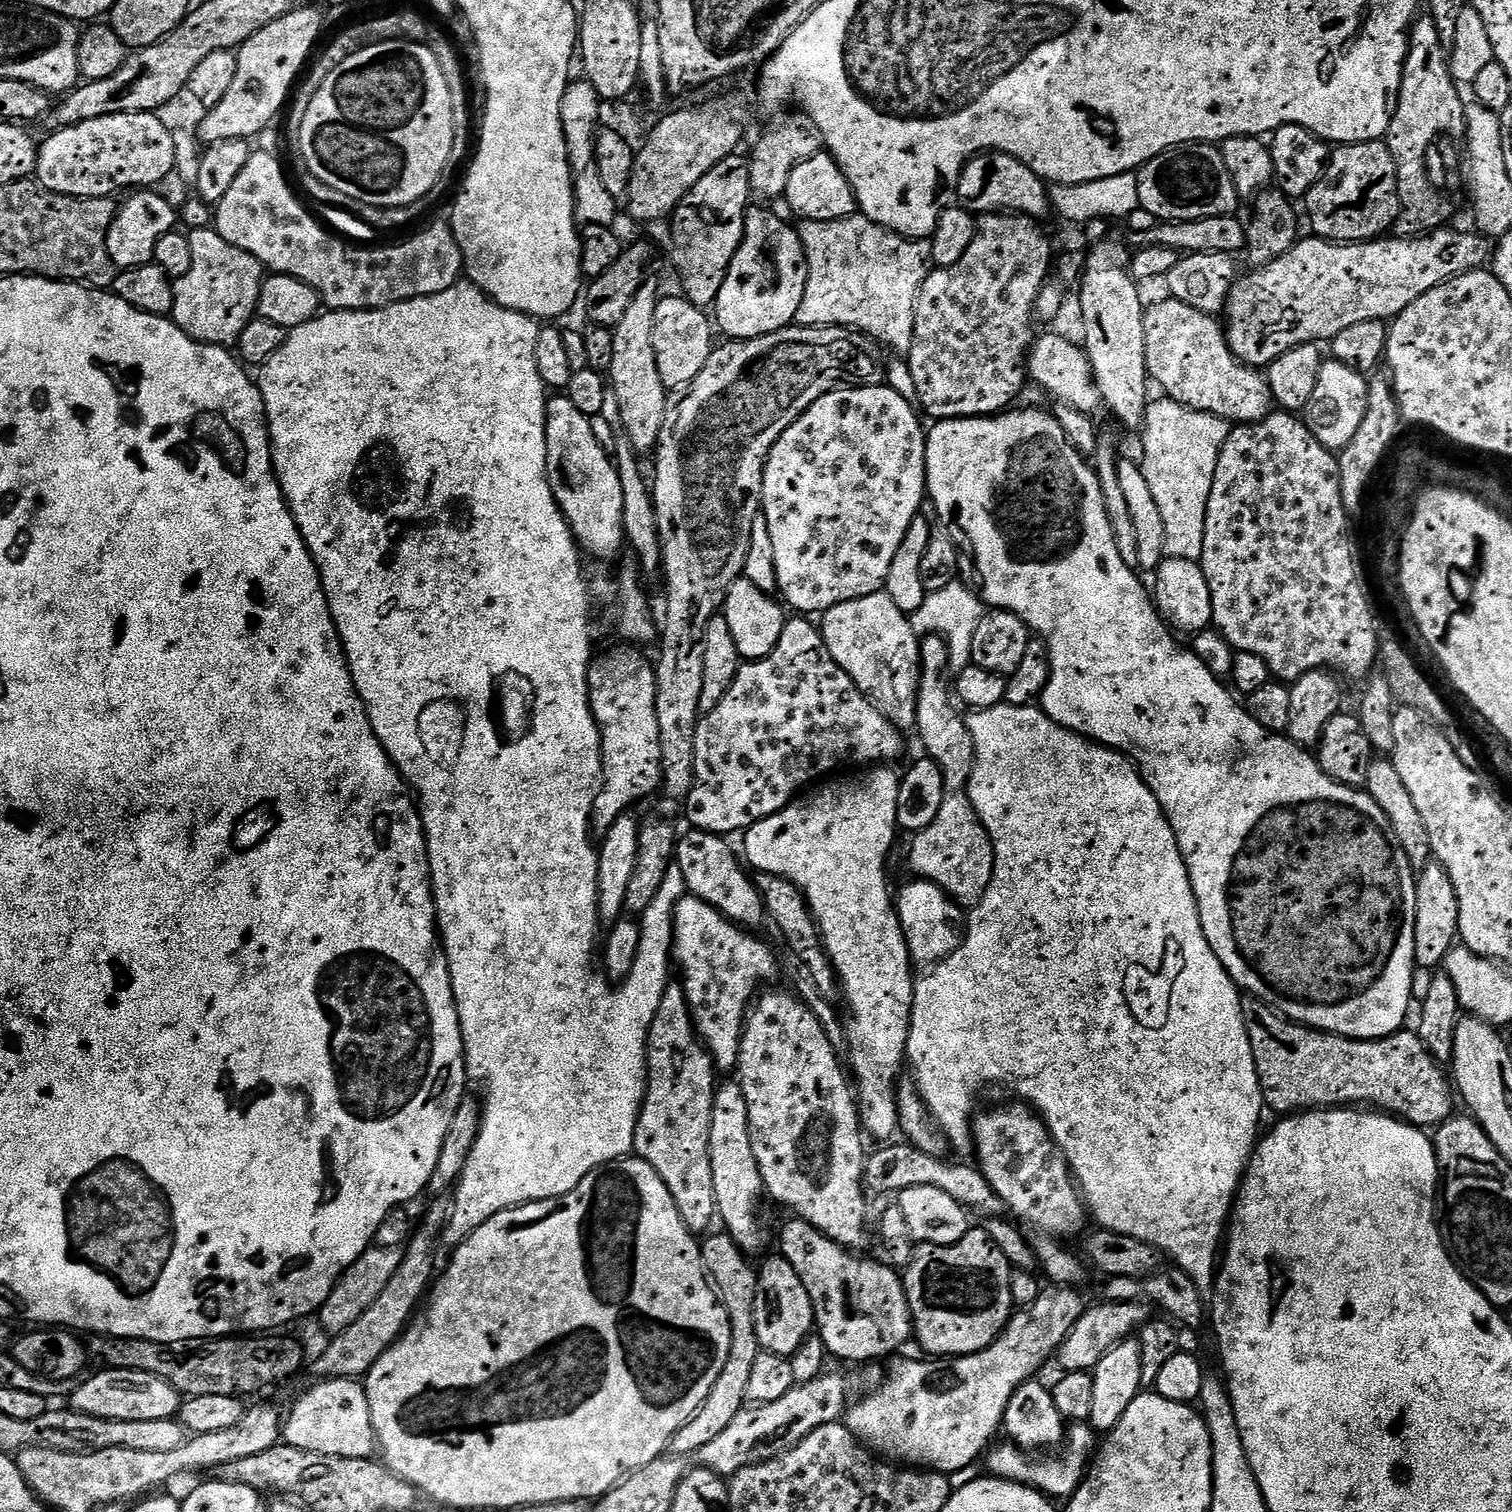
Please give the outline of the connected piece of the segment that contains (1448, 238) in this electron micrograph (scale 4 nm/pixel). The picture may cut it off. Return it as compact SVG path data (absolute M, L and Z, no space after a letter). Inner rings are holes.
M1445 226L1431 234L1425 234L1415 238L1399 238L1400 240L1388 240L1392 238L1381 238L1378 240L1370 240L1359 244L1342 244L1331 240L1321 240L1319 238L1301 238L1296 241L1296 246L1291 248L1284 256L1278 257L1274 262L1267 264L1265 268L1249 271L1249 276L1241 275L1236 281L1236 285L1232 288L1232 293L1226 301L1226 317L1228 316L1228 324L1226 320L1226 335L1228 337L1228 345L1235 356L1249 368L1257 370L1267 369L1282 354L1286 354L1286 350L1296 348L1300 344L1315 344L1317 342L1331 342L1338 334L1342 334L1342 330L1347 330L1350 326L1355 326L1357 322L1366 322L1367 320L1383 320L1391 321L1399 316L1402 310L1406 310L1406 306L1410 306L1410 302L1418 302L1418 298L1422 298L1422 294L1426 294L1430 290L1434 290L1434 286L1444 284L1448 280L1453 280L1456 276L1461 276L1464 272L1474 272L1483 269L1485 265L1492 260L1494 256L1494 244L1487 236L1480 235L1475 230L1469 232L1455 232L1452 226Z

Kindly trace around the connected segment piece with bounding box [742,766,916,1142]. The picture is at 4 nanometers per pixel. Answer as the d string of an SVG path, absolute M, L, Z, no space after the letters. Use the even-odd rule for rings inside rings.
M872 766L857 771L860 772L857 776L821 783L778 810L778 814L762 818L762 822L750 826L742 836L743 859L753 869L756 867L757 873L782 876L801 888L804 897L808 899L812 915L816 917L816 927L820 930L824 950L832 959L842 996L844 992L844 1000L848 1003L847 1047L852 1052L850 1072L858 1091L860 1122L869 1137L872 1135L874 1139L880 1140L876 1142L891 1141L900 1126L896 1090L902 1076L900 1067L906 1064L916 989L916 980L912 976L912 955L908 953L908 943L900 916L896 913L893 893L892 896L888 893L888 851L898 833L896 819L901 777L901 773L892 768L895 767Z

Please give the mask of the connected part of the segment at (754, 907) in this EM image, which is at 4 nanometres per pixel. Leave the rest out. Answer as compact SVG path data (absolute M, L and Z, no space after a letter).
M688 830L685 836L683 833L676 841L674 863L682 870L685 889L691 895L721 912L733 924L745 930L760 930L756 928L766 924L764 899L753 877L748 877L749 869L742 863L737 849L735 852L724 840L727 839L723 835L714 832Z

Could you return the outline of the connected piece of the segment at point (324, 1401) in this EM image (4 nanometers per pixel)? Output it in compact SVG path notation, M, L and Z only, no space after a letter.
M326 1380L308 1388L286 1412L283 1443L298 1450L327 1456L371 1460L377 1455L376 1431L372 1425L370 1402L363 1383L356 1380Z

